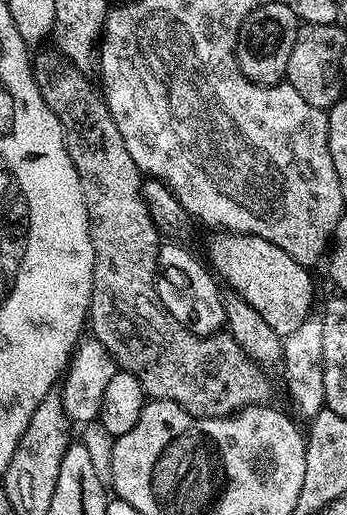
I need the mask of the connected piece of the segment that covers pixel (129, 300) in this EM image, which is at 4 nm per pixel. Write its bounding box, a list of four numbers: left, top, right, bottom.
[32,49,272,419]

